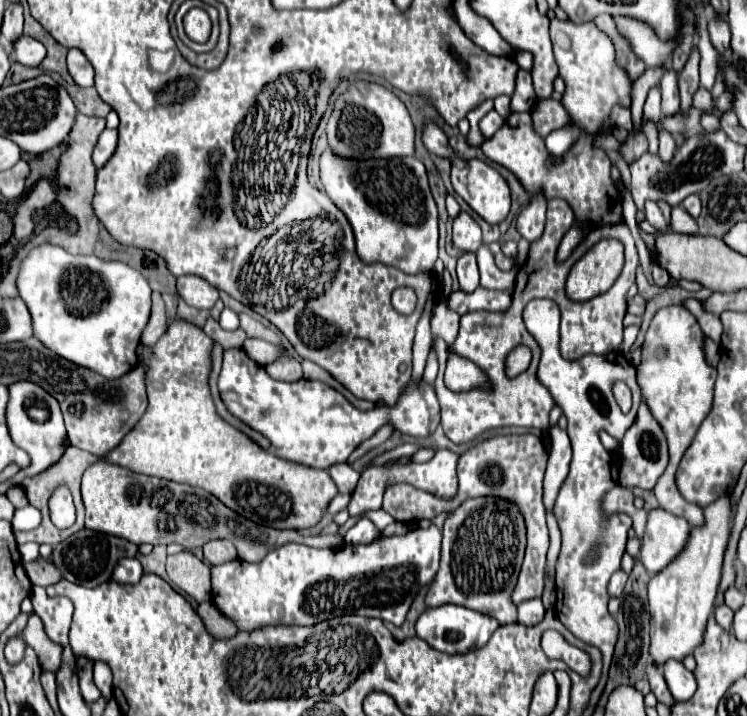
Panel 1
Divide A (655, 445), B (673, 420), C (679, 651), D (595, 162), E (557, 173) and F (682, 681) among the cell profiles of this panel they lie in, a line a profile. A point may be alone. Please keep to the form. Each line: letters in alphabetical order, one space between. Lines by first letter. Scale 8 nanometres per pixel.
A
B
C
D E
F

